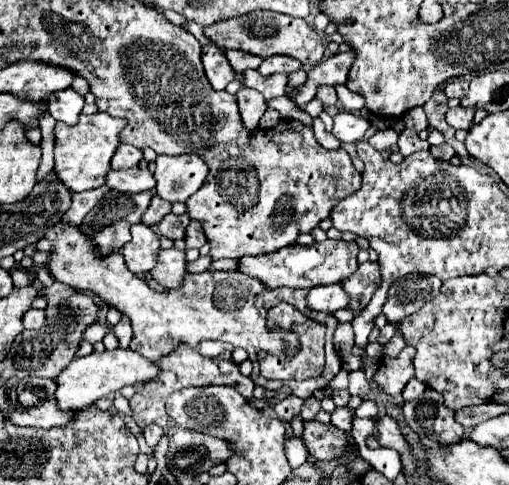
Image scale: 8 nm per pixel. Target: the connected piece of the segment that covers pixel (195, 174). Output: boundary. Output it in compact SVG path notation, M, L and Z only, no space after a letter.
M198 154L158 156L156 158L156 194L170 202L186 202L206 180L208 164Z

